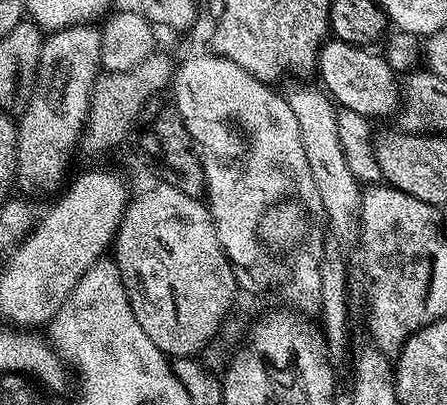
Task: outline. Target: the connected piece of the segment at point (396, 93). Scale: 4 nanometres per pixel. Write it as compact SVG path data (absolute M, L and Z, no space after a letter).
M336 39L326 40L317 54L316 72L321 73L320 84L341 109L350 109L370 119L385 117L398 112L402 103L402 86L398 74L380 52L369 47L343 43Z

